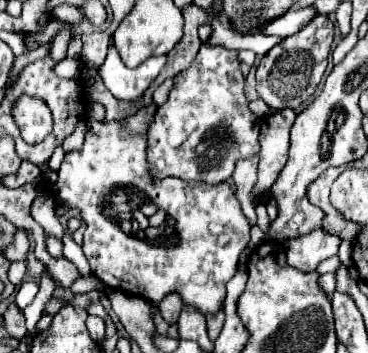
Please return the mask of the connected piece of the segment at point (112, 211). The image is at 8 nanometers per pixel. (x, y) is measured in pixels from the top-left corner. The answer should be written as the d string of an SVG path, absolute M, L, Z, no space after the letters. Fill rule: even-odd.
M151 102L151 104L149 104L149 106L143 106L143 108L139 108L139 112L135 112L135 114L131 114L131 116L127 116L127 118L123 118L123 120L117 120L117 122L89 122L89 130L87 130L87 134L85 134L85 142L83 142L83 146L81 146L81 148L79 148L79 150L73 150L73 152L65 152L65 160L63 160L63 164L61 164L61 168L59 168L59 172L57 172L57 182L47 182L47 184L45 184L45 190L47 190L47 192L49 192L49 194L51 194L51 196L53 196L53 198L55 198L55 204L67 204L67 206L71 206L71 208L75 208L75 210L79 210L79 212L81 212L81 218L83 218L83 222L85 222L85 224L87 224L87 230L85 230L85 240L83 240L83 254L85 254L85 258L87 258L87 260L89 260L89 264L91 264L91 274L95 274L95 276L97 276L97 278L99 278L99 280L101 280L101 282L103 282L103 284L107 284L107 286L109 286L109 288L111 288L111 290L119 290L119 292L125 292L125 294L131 294L131 296L137 296L137 298L139 298L139 296L141 296L141 298L143 298L143 300L147 300L147 302L149 302L149 304L159 304L159 302L161 302L161 300L163 300L163 298L165 298L165 296L169 296L169 294L179 294L179 296L181 296L181 300L183 300L183 302L185 302L185 304L187 304L187 306L193 306L193 308L195 308L195 310L199 310L199 312L201 312L201 314L203 314L203 316L209 316L209 314L211 314L211 316L215 316L215 314L217 314L217 312L219 312L219 310L221 310L221 308L223 308L223 302L225 302L225 284L227 284L227 282L229 282L229 280L231 280L231 278L233 278L233 276L235 276L235 272L237 272L237 262L239 262L239 254L241 254L241 252L243 252L243 250L245 250L245 246L247 246L247 244L249 244L249 224L247 224L247 222L245 222L245 216L243 216L243 214L241 214L241 208L239 208L239 206L237 206L237 198L235 198L235 194L233 194L233 190L231 190L231 186L229 186L229 184L227 184L227 182L223 182L223 184L217 184L217 186L213 186L213 184L205 184L205 182L187 182L187 180L181 180L181 178L175 178L175 176L171 176L171 178L153 178L153 176L151 176L151 168L149 168L149 162L147 162L147 130L149 130L149 126L151 126L151 122L153 122L153 116L155 116L155 110L157 110L157 106L155 106L155 104L153 104L153 102ZM155 210L163 210L163 212L165 212L165 214L167 214L167 218L165 218L165 222L163 222L163 226L165 226L165 234L163 234L163 236L161 236L161 238L157 238L157 240L147 240L147 238L145 238L145 230L147 230L147 228L149 228L149 224L147 224L147 222L145 222L145 220L143 220L143 218L141 218L141 214L153 214L153 212L155 212Z

